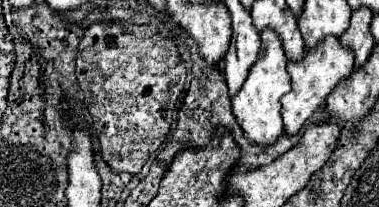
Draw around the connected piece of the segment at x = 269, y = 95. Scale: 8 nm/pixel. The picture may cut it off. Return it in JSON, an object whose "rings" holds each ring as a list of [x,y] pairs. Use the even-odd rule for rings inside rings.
{"rings":[[[265,31],[265,35],[261,35],[261,41],[263,43],[261,43],[259,59],[251,67],[237,97],[233,97],[233,115],[243,129],[243,135],[253,145],[267,149],[283,133],[279,99],[281,99],[281,95],[285,95],[291,89],[291,79],[289,79],[289,73],[285,71],[287,63],[285,63],[285,53],[281,51],[281,39],[277,39],[277,35],[273,35],[273,31]]]}

